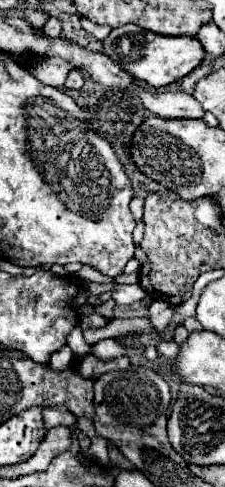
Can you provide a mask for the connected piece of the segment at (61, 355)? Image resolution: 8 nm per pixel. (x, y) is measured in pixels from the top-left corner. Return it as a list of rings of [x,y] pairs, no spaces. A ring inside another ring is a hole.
[[[62,346],[56,354],[52,354],[50,358],[50,366],[52,370],[66,370],[68,366],[72,366],[74,362],[74,352],[68,346]]]

